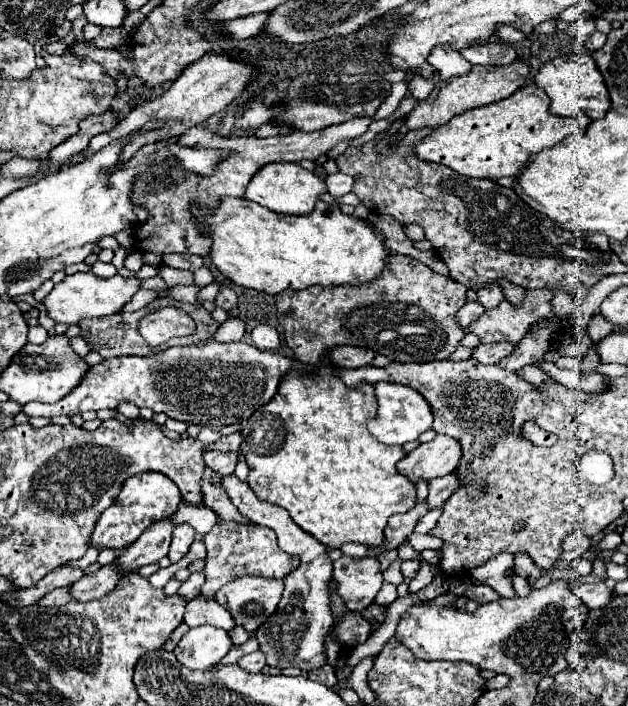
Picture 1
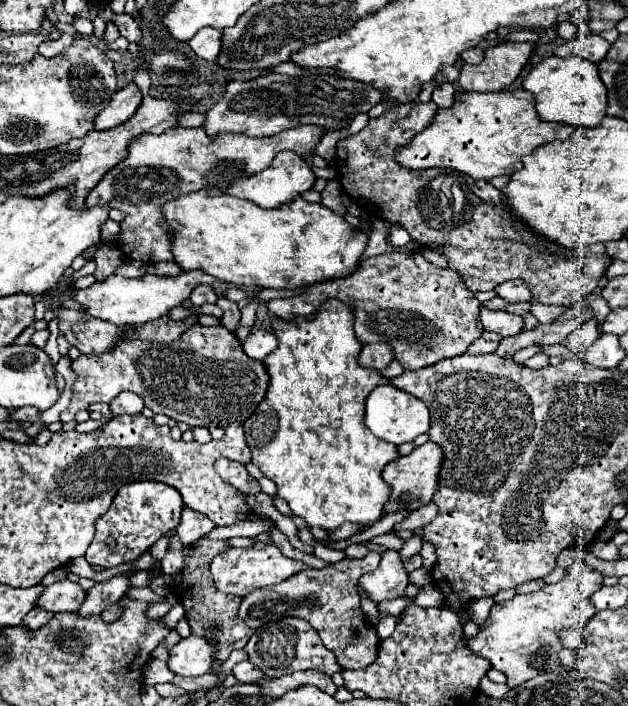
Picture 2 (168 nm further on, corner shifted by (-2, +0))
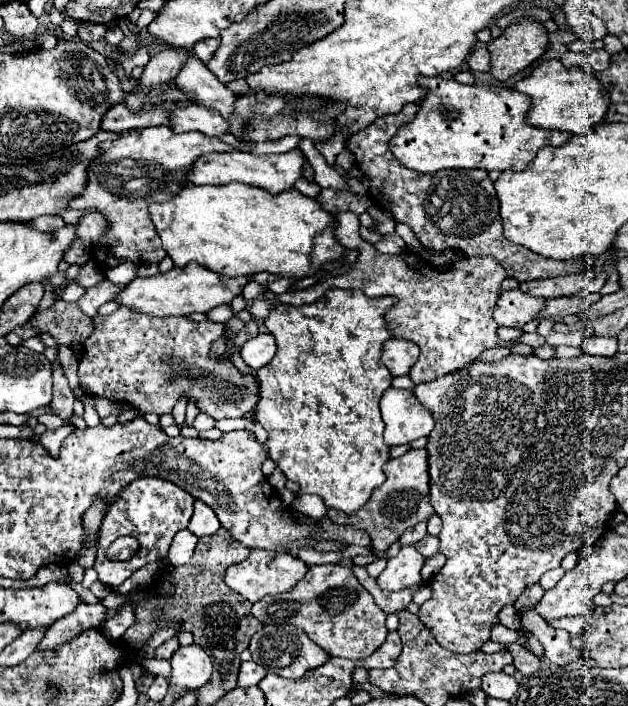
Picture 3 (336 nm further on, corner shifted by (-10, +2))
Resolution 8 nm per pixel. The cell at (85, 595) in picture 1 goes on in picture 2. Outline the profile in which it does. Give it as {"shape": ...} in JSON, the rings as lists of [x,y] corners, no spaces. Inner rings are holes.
{"shape":[[[61,580],[43,590],[37,604],[49,612],[77,612],[85,600],[85,590],[79,582]]]}

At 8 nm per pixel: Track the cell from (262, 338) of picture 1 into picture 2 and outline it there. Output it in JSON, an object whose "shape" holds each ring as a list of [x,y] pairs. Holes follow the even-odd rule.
{"shape":[[[255,330],[243,342],[243,350],[247,352],[247,356],[251,356],[255,360],[263,360],[267,354],[271,354],[277,348],[277,344],[279,342],[271,330]]]}

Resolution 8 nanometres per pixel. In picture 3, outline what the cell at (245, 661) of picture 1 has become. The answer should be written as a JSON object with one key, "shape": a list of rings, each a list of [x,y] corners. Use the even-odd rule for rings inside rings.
{"shape":[[[253,660],[251,662],[241,662],[241,668],[239,668],[239,676],[237,676],[237,686],[255,686],[259,684],[263,678],[265,678],[265,668],[255,664]]]}

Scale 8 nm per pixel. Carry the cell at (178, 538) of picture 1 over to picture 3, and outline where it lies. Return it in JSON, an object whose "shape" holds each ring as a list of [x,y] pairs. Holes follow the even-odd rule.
{"shape":[[[195,500],[195,512],[189,522],[189,530],[195,536],[211,536],[219,528],[221,528],[221,522],[217,520],[217,514],[213,512],[213,508],[203,504],[201,500]]]}

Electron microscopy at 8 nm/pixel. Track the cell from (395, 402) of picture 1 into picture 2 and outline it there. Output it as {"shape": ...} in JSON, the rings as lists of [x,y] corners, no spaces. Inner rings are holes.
{"shape":[[[381,384],[367,396],[365,426],[377,438],[399,446],[405,442],[413,442],[419,434],[425,434],[429,430],[429,410],[419,398],[415,398],[403,390],[397,390],[391,384]]]}

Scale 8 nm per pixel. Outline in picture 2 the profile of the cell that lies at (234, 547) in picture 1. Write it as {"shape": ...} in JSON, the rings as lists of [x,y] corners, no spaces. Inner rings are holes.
{"shape":[[[255,542],[249,548],[229,548],[223,554],[215,556],[215,560],[211,562],[211,574],[215,586],[225,594],[235,594],[235,596],[247,596],[255,588],[279,584],[289,576],[301,572],[303,568],[305,568],[303,562],[283,556],[275,544],[261,544],[261,542]]]}

